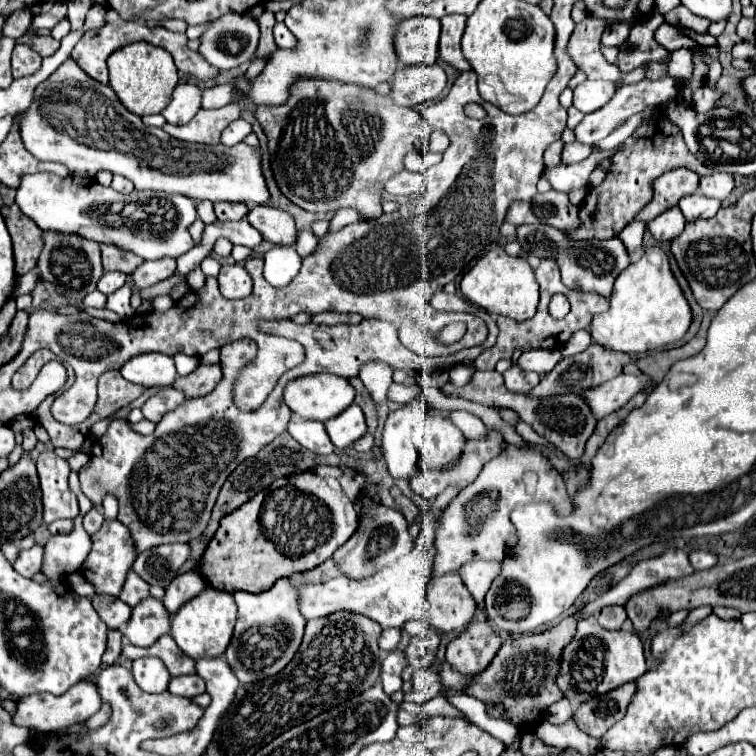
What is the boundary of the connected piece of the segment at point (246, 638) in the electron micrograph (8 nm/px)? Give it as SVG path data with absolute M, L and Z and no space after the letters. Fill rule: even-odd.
M278 579L268 591L262 593L246 593L246 591L236 591L234 593L236 605L238 605L238 621L236 629L232 635L232 641L226 649L226 659L232 671L236 673L240 683L252 683L258 679L266 679L270 675L280 673L294 653L298 651L304 635L304 625L306 619L302 617L298 609L298 593L296 587L290 583L290 579ZM276 623L282 623L290 637L264 637L260 635L262 627L274 627ZM260 641L260 643L256 643Z

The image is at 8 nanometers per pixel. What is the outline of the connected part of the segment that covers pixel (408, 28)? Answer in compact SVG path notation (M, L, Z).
M410 17L396 27L396 53L402 65L432 65L438 59L440 19Z

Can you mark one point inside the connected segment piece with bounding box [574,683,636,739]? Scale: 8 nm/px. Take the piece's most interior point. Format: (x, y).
(597, 716)

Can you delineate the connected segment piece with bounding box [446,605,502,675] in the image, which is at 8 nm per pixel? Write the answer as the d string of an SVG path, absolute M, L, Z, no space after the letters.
M480 605L466 631L446 647L446 661L464 675L476 675L488 667L502 645L502 637L490 627L488 615Z

